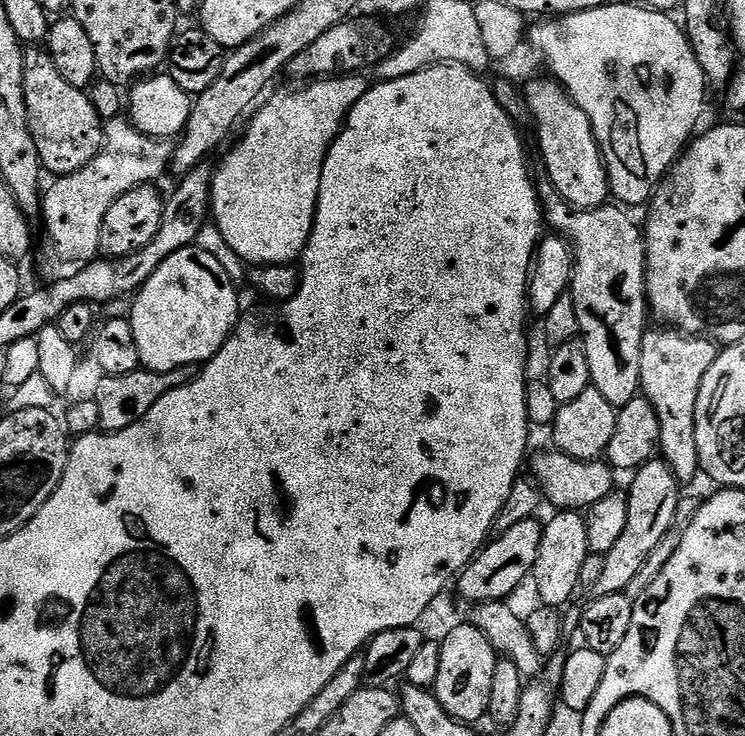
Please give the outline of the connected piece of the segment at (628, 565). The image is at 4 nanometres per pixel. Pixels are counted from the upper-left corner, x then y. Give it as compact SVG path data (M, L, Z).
M653 458L646 461L642 467L635 469L632 478L632 485L627 485L626 488L630 502L626 527L618 537L618 543L603 557L606 567L596 583L594 589L596 596L627 593L631 580L638 575L638 570L642 570L642 565L646 562L646 558L650 558L658 542L662 542L666 530L670 530L670 526L674 524L674 514L678 514L682 481L676 477L674 470L664 459Z

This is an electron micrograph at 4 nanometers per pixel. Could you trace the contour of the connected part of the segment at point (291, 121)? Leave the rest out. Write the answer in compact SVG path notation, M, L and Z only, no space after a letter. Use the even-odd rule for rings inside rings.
M360 74L316 78L301 84L304 85L293 92L273 91L251 113L252 121L250 116L244 137L221 162L220 169L215 169L212 177L210 212L216 229L222 238L226 238L226 246L230 246L230 250L234 250L234 254L238 254L238 258L248 266L281 266L303 257L316 221L322 166L328 147L344 127L344 117L355 106L356 100L362 98Z

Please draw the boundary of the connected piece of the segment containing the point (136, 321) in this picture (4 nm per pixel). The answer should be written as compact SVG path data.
M189 246L170 254L148 281L135 293L130 304L134 342L138 342L140 363L149 372L169 372L191 364L200 366L222 350L242 315L238 285L226 274L222 262L199 246Z

